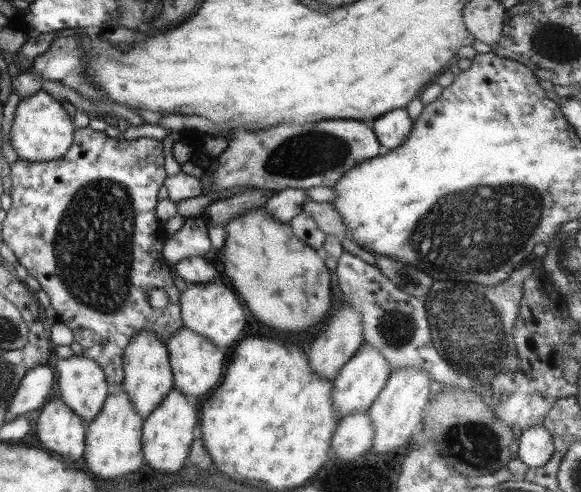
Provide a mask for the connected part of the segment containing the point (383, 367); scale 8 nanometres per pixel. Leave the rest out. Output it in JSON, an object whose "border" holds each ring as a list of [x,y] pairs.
{"border":[[[363,344],[357,353],[345,363],[341,371],[334,379],[332,398],[334,406],[338,409],[341,417],[357,412],[367,412],[370,405],[377,399],[378,393],[385,387],[392,374],[392,367],[384,355],[372,345]]]}

